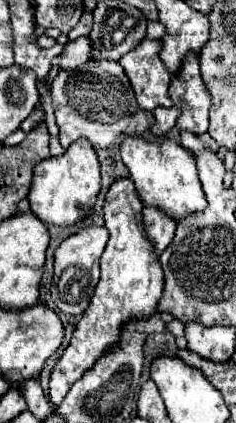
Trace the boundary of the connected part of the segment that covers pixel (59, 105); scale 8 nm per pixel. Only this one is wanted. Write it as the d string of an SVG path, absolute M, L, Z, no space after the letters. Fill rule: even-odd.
M88 61L80 71L60 69L52 81L52 105L64 149L78 137L86 137L94 149L106 149L114 139L142 135L154 123L154 115L138 107L132 85L116 61Z

